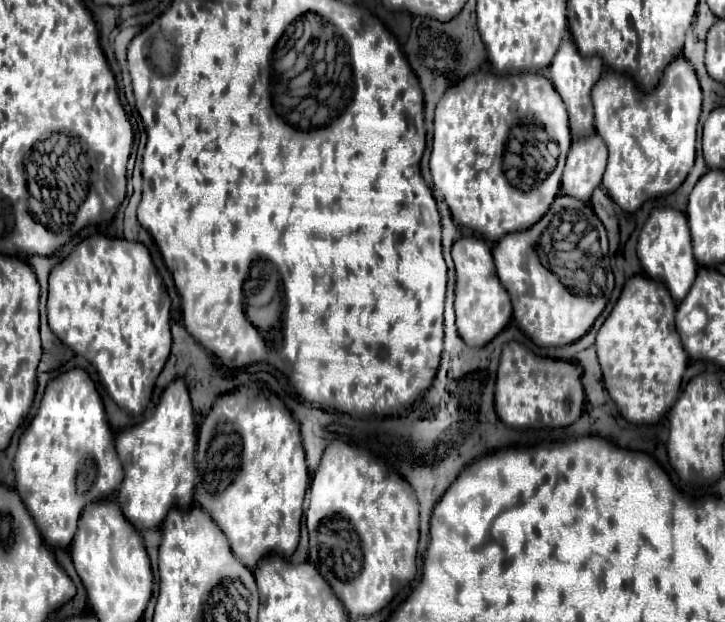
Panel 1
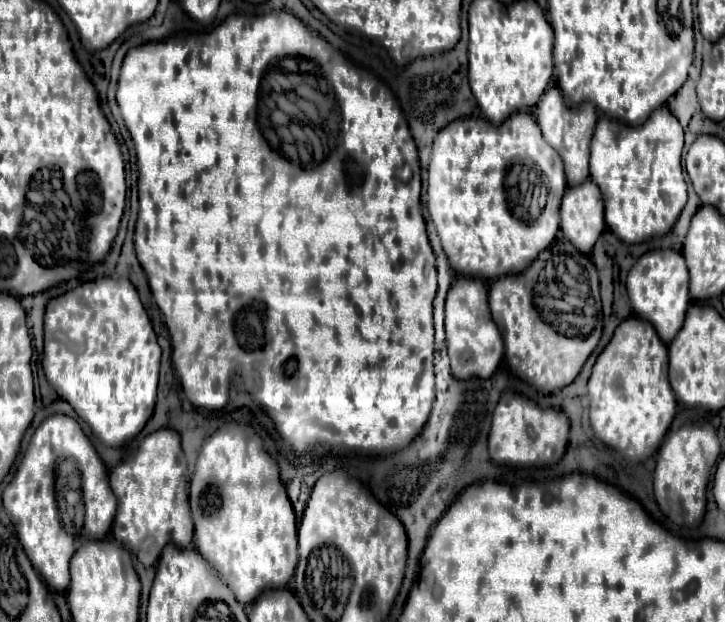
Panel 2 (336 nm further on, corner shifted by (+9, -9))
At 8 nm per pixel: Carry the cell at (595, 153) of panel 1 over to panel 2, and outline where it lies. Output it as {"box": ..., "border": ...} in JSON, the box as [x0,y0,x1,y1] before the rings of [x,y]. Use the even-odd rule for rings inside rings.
{"box":[560,179,604,253],"border":[[[588,179],[578,187],[568,187],[562,199],[560,217],[562,217],[562,223],[560,223],[562,237],[572,241],[572,245],[576,245],[580,253],[590,253],[592,245],[596,243],[596,237],[600,237],[600,233],[604,231],[604,203],[602,203],[598,185]]]}

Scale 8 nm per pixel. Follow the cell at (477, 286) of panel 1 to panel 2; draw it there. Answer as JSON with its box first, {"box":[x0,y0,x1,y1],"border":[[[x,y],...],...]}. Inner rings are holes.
{"box":[446,277,504,381],"border":[[[458,277],[446,297],[446,347],[452,375],[466,381],[468,377],[492,377],[504,355],[504,341],[488,309],[488,293],[482,281]]]}

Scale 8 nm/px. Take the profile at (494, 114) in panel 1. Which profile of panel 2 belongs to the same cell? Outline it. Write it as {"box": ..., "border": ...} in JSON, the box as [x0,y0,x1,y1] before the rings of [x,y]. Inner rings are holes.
{"box":[428,113,566,279],"border":[[[514,113],[500,127],[494,127],[492,123],[488,123],[482,117],[458,119],[458,121],[452,121],[450,125],[446,125],[436,135],[430,165],[428,165],[428,213],[436,225],[436,231],[442,241],[442,249],[448,257],[450,267],[460,275],[474,277],[474,279],[498,279],[502,275],[522,273],[536,259],[536,253],[540,253],[540,249],[548,249],[548,245],[552,245],[552,241],[556,239],[558,229],[560,229],[560,201],[562,201],[564,191],[566,191],[566,177],[564,177],[564,165],[560,161],[560,155],[544,141],[538,123],[528,113]],[[522,167],[528,167],[528,175],[522,173]]]}

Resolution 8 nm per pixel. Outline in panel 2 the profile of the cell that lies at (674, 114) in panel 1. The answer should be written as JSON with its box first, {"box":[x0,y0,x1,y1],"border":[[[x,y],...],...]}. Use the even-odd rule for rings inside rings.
{"box":[590,107,688,245],"border":[[[666,107],[656,109],[656,113],[640,127],[630,127],[606,117],[598,119],[590,145],[590,179],[596,181],[602,191],[606,225],[620,241],[636,245],[672,231],[688,201],[680,165],[682,145],[684,131]]]}

